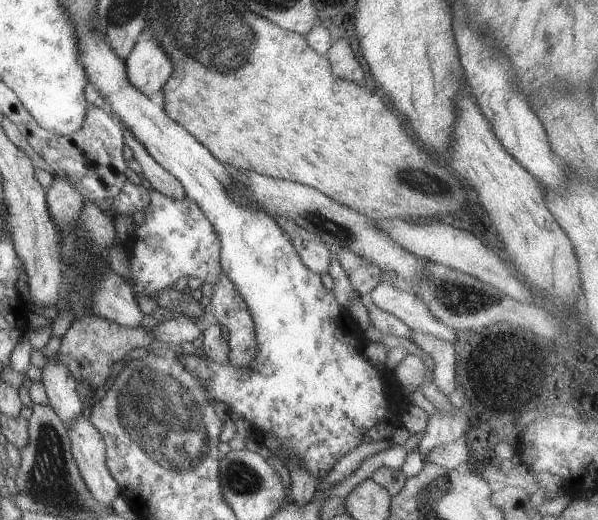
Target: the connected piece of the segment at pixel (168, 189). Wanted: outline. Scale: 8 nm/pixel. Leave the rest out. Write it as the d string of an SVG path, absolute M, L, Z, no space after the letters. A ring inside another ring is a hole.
M128 128L122 129L122 135L124 135L124 145L130 147L133 159L140 165L141 177L144 177L150 189L172 199L182 199L185 196L182 184L150 157Z

